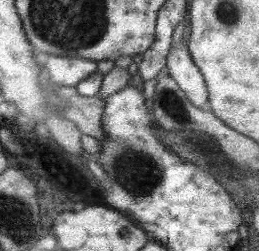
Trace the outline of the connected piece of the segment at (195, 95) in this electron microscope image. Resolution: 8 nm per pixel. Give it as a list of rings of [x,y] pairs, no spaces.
[[[183,39],[175,48],[171,48],[166,59],[168,75],[176,82],[177,86],[186,93],[187,100],[197,107],[203,109],[208,101],[206,83],[199,68],[193,63],[188,45]]]

